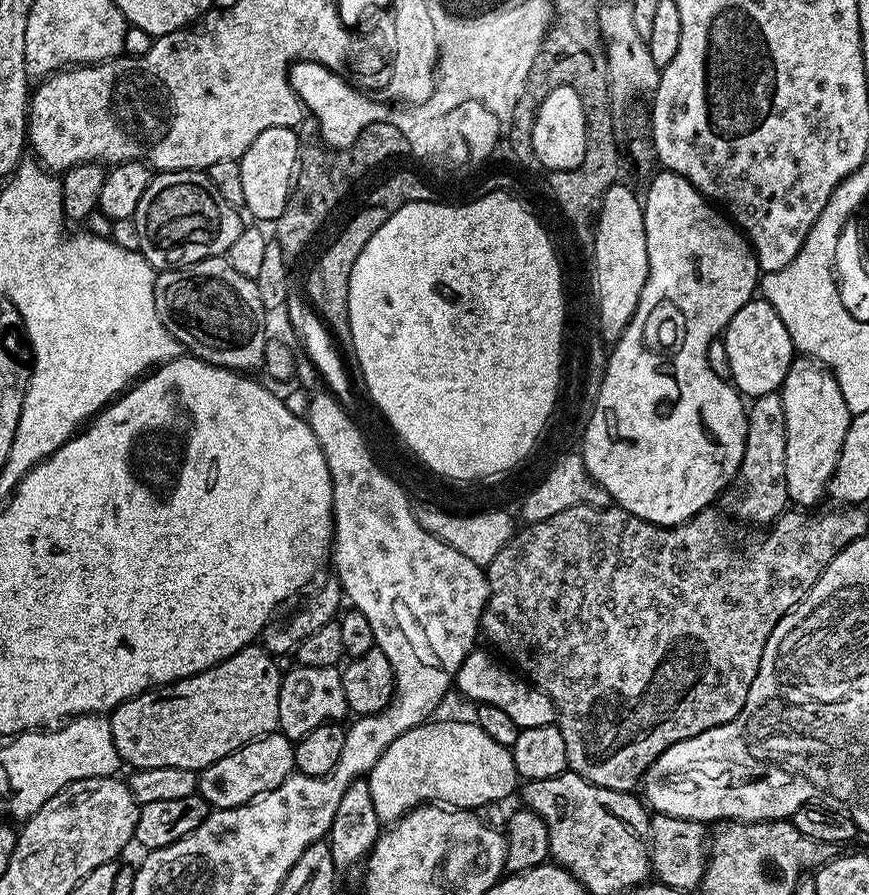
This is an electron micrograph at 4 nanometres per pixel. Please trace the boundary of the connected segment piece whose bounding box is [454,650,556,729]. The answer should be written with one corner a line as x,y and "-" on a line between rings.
473,650
462,662
454,681
455,687
457,689
460,687
461,694
476,700
477,705
498,706
502,710
502,714
510,717
519,729
556,724
556,711
548,695
542,689
529,683
527,679
521,678
515,671
507,672
499,664
501,661
491,651
488,652

